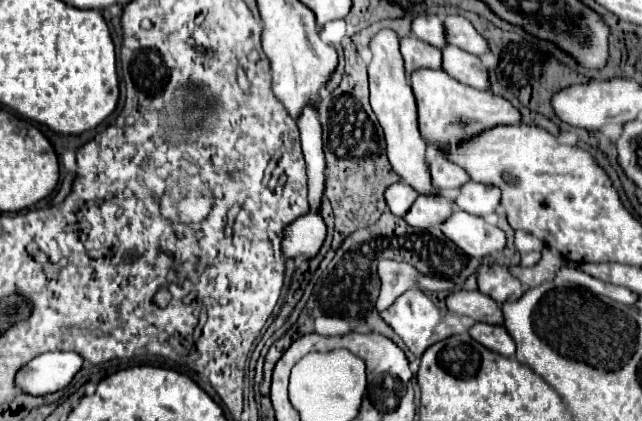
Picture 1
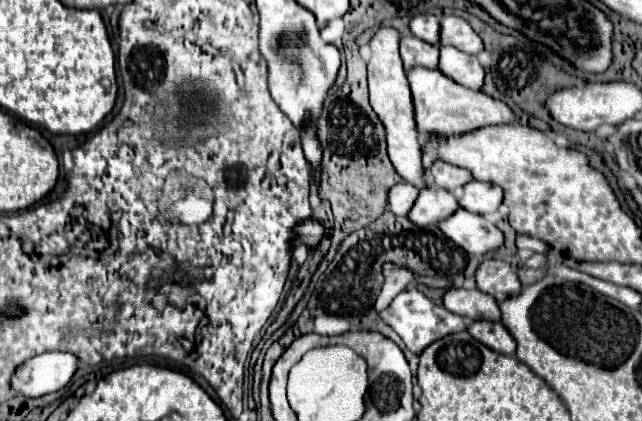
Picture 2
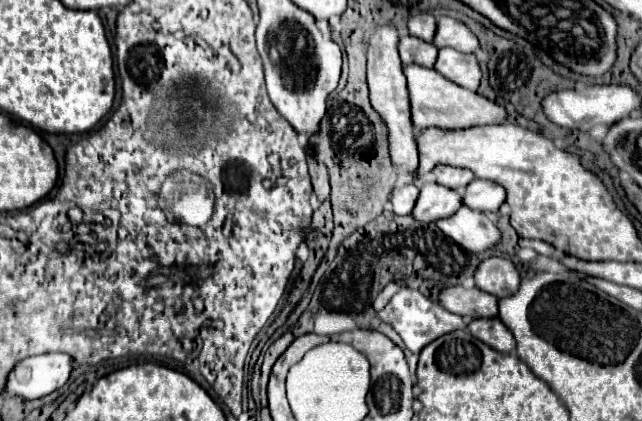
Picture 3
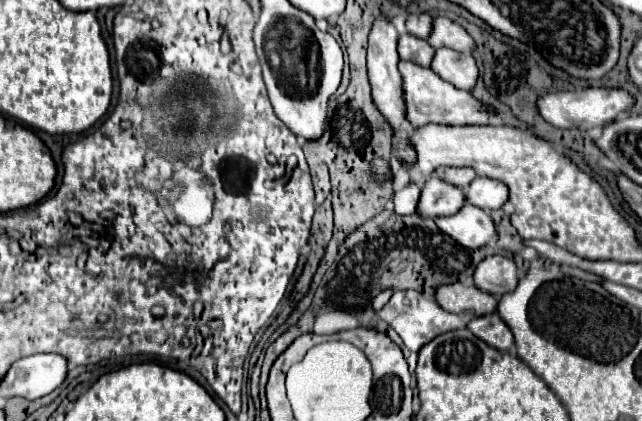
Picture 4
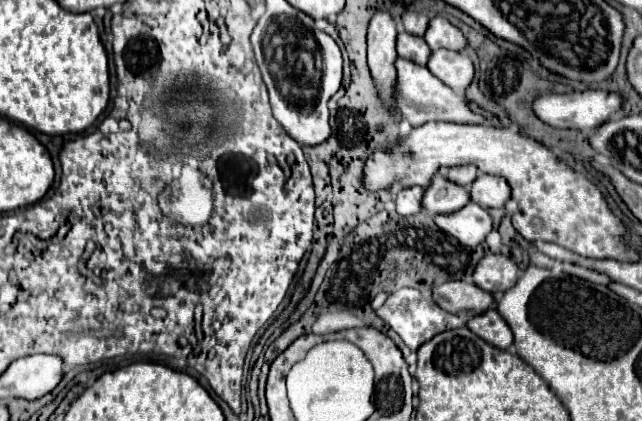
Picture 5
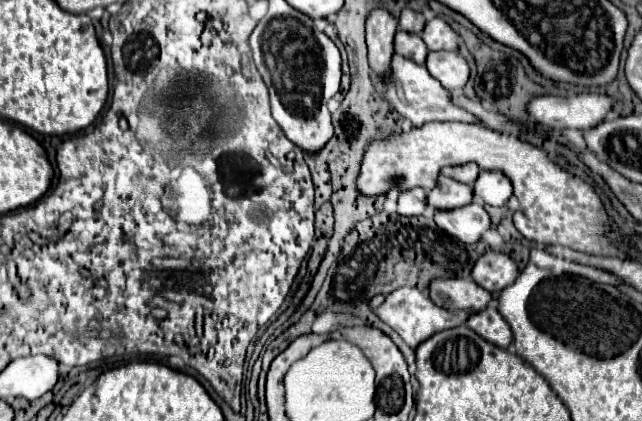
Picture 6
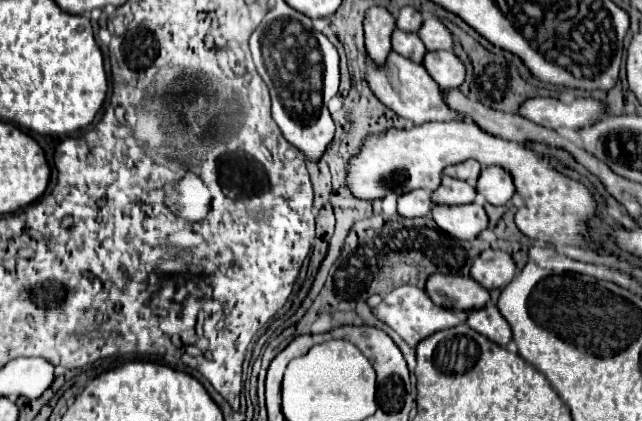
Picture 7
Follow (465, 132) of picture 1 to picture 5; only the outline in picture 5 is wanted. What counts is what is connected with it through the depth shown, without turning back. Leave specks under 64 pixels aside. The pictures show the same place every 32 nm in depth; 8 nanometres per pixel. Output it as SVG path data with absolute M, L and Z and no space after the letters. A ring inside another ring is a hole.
M398 58L396 60L398 76L400 76L400 88L396 102L400 104L402 116L416 128L426 122L454 122L454 124L484 124L486 118L482 114L476 114L470 110L470 100L466 94L452 92L448 84L442 84L426 66L412 64L410 60Z

